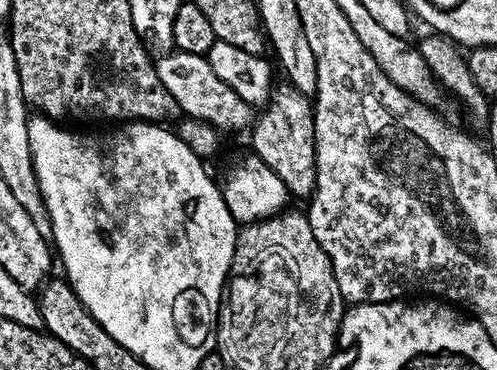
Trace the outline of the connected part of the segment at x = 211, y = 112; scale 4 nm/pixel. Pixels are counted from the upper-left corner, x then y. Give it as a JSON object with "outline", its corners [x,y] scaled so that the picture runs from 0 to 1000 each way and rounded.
{"outline":[[[356,132],[324,146],[330,149],[312,159],[314,192],[342,259],[350,259],[364,311],[419,330],[443,357],[491,349],[497,354],[509,338],[509,286],[487,270],[487,259],[479,259],[479,249],[471,249],[463,227],[447,227],[447,216],[439,216],[439,203],[431,197],[431,184],[423,184],[412,149],[376,146]]]}

